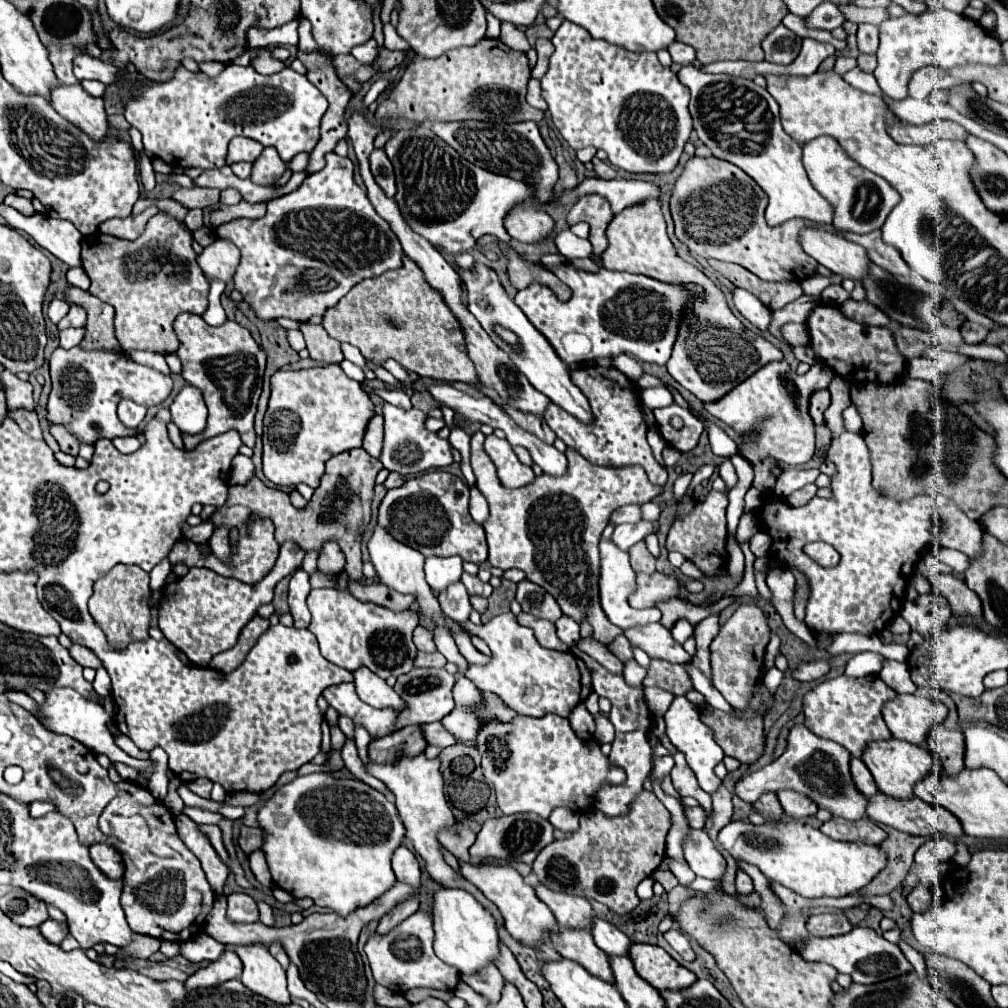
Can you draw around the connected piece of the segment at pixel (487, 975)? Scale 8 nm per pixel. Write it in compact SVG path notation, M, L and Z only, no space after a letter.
M495 965L487 967L487 971L483 971L483 975L473 975L467 977L465 983L479 995L483 995L489 1003L497 1003L501 997L501 989L505 985L505 979L501 977L501 973L495 969Z

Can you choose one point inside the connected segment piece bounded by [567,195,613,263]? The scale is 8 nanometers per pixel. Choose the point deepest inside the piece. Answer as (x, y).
(594, 210)

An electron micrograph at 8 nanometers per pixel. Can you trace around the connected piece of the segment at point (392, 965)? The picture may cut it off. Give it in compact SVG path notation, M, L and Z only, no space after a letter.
M423 911L413 913L405 923L395 927L395 931L391 931L385 937L373 935L365 945L365 953L369 957L375 981L397 993L403 993L403 991L415 989L415 987L451 989L453 991L459 981L459 971L455 971L455 967L443 963L435 955L433 935L435 935L433 919L431 919L431 915L427 915Z

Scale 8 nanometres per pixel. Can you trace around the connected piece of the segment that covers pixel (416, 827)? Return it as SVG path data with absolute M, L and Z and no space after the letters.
M417 755L413 759L399 759L397 763L393 765L377 765L377 763L367 763L365 769L381 779L391 791L393 795L397 797L395 805L397 805L397 811L401 815L401 821L407 829L407 837L411 839L413 843L413 849L415 853L425 861L425 869L427 873L441 885L449 888L461 888L471 893L479 903L481 903L484 908L492 913L492 916L497 922L497 917L503 921L504 920L498 911L497 907L490 902L482 892L477 889L472 883L468 882L464 877L457 871L453 871L445 859L443 859L443 847L437 839L439 831L447 829L447 827L453 827L457 825L457 819L453 817L449 805L447 805L447 799L445 799L445 793L443 793L443 777L439 773L439 759L427 759L425 755Z

